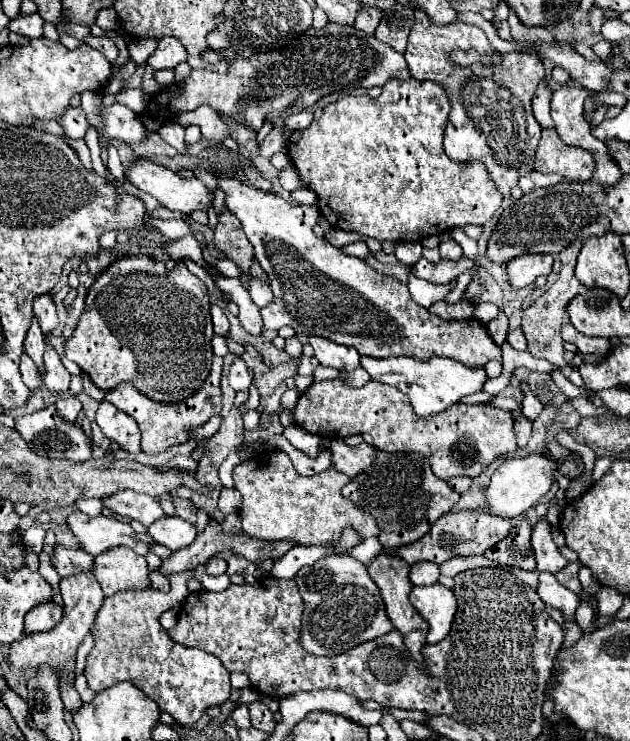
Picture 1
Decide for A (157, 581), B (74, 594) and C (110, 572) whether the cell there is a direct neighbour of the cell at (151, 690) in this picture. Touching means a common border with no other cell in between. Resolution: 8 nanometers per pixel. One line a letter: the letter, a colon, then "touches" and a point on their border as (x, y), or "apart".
A: touches (162, 592)
B: touches (97, 614)
C: touches (127, 590)

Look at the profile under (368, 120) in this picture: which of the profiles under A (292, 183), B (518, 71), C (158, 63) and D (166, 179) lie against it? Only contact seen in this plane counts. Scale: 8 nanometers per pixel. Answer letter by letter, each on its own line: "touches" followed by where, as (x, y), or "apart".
A: touches (297, 174)
B: touches (446, 127)
C: apart
D: apart

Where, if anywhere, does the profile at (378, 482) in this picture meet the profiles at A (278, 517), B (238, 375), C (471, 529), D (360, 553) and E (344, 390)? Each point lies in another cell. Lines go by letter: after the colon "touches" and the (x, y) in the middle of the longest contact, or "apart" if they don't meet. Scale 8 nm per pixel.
A: touches (360, 507)
B: apart
C: touches (419, 538)
D: touches (379, 542)
E: touches (421, 457)

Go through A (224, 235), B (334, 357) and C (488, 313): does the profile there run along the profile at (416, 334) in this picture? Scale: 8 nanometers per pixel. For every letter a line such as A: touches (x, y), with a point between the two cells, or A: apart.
A: touches (243, 230)
B: touches (336, 342)
C: touches (479, 321)

